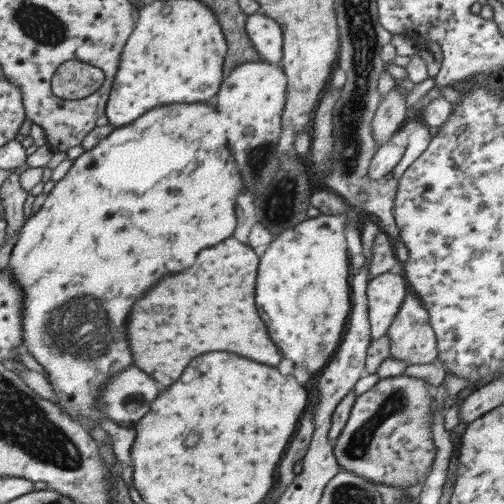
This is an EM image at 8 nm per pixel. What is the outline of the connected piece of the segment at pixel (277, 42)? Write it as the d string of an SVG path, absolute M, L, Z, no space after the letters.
M262 14L247 15L245 29L253 47L263 60L281 64L283 57L283 34L280 26Z

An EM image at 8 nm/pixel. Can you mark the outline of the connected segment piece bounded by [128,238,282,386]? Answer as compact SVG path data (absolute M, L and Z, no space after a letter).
M228 238L208 250L202 250L190 268L156 282L152 290L148 290L132 306L128 316L128 344L134 356L134 364L140 366L162 386L170 386L172 382L176 382L182 370L190 364L190 360L204 352L226 350L252 358L256 362L276 366L282 360L282 354L270 340L266 326L254 306L256 272L258 272L258 256L254 254L254 250L238 242L236 238Z

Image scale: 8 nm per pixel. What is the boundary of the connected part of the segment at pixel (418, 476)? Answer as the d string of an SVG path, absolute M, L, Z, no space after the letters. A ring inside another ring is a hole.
M400 374L393 378L380 379L368 391L357 396L346 426L340 433L340 437L336 439L336 446L333 447L333 453L342 470L350 471L374 482L396 486L396 488L405 490L419 488L430 473L436 456L433 432L430 427L434 414L432 405L436 404L435 388L420 378L411 378Z

